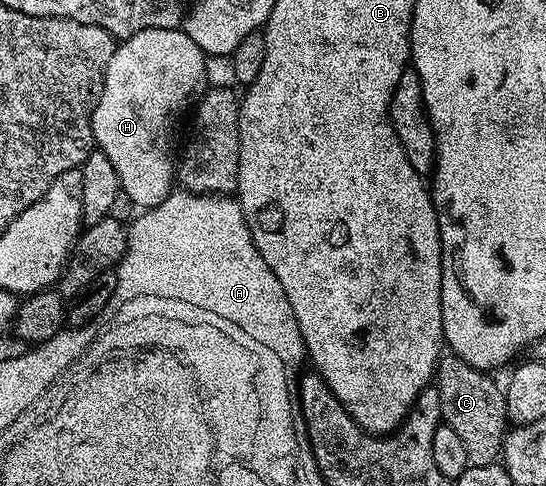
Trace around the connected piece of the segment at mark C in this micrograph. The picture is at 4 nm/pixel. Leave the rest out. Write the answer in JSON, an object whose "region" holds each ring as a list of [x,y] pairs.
{"region":[[[453,352],[443,353],[436,367],[436,385],[440,392],[440,408],[444,425],[452,428],[464,444],[464,456],[472,466],[483,466],[498,462],[502,453],[502,442],[506,438],[506,395],[501,385],[493,382],[485,370],[472,368]]]}

